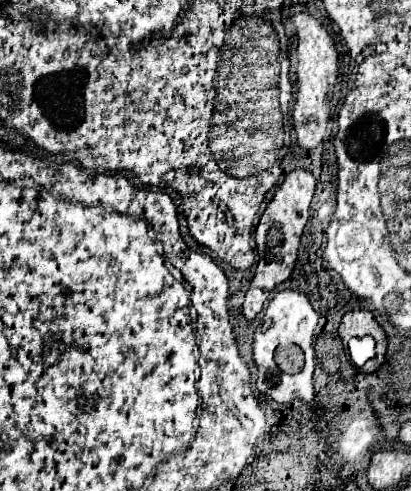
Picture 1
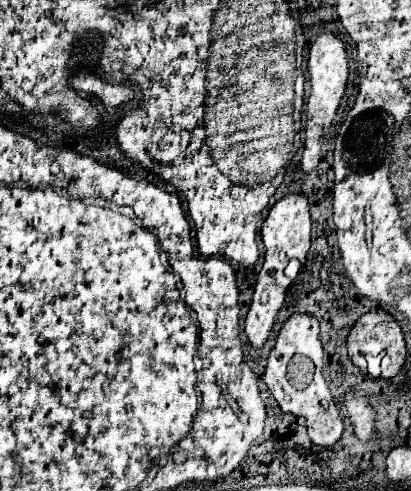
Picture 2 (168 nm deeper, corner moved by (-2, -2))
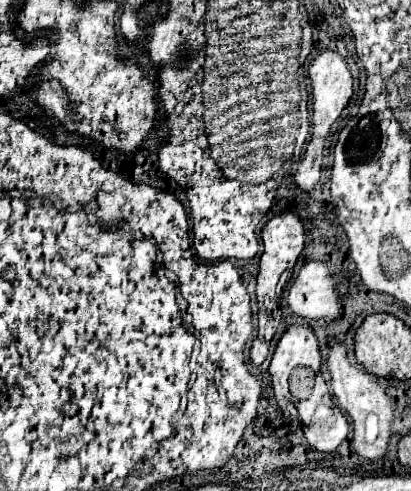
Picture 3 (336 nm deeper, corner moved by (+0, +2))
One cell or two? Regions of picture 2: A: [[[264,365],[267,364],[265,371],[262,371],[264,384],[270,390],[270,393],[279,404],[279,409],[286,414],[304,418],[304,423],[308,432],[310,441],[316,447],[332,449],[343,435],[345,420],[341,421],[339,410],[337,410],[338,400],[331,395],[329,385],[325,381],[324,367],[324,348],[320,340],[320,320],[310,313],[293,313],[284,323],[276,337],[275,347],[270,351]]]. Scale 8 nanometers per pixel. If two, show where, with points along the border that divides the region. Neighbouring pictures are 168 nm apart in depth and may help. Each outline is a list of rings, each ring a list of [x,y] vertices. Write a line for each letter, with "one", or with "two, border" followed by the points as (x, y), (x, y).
A: one

